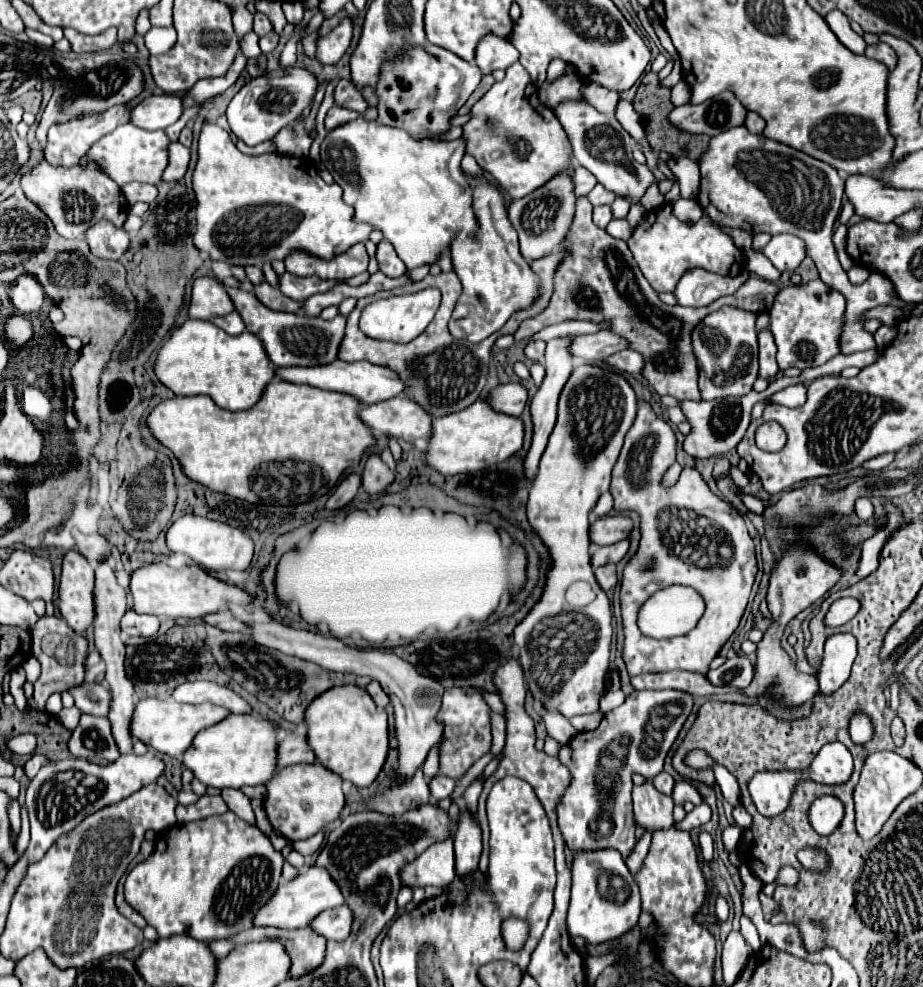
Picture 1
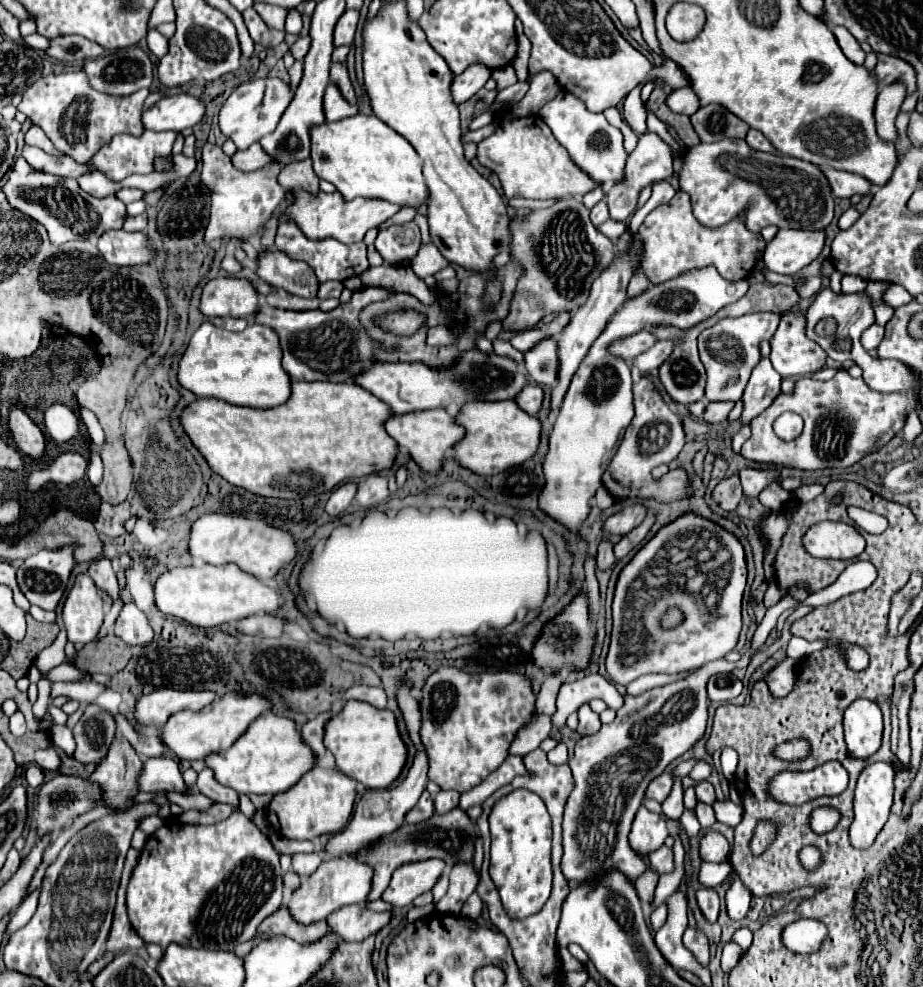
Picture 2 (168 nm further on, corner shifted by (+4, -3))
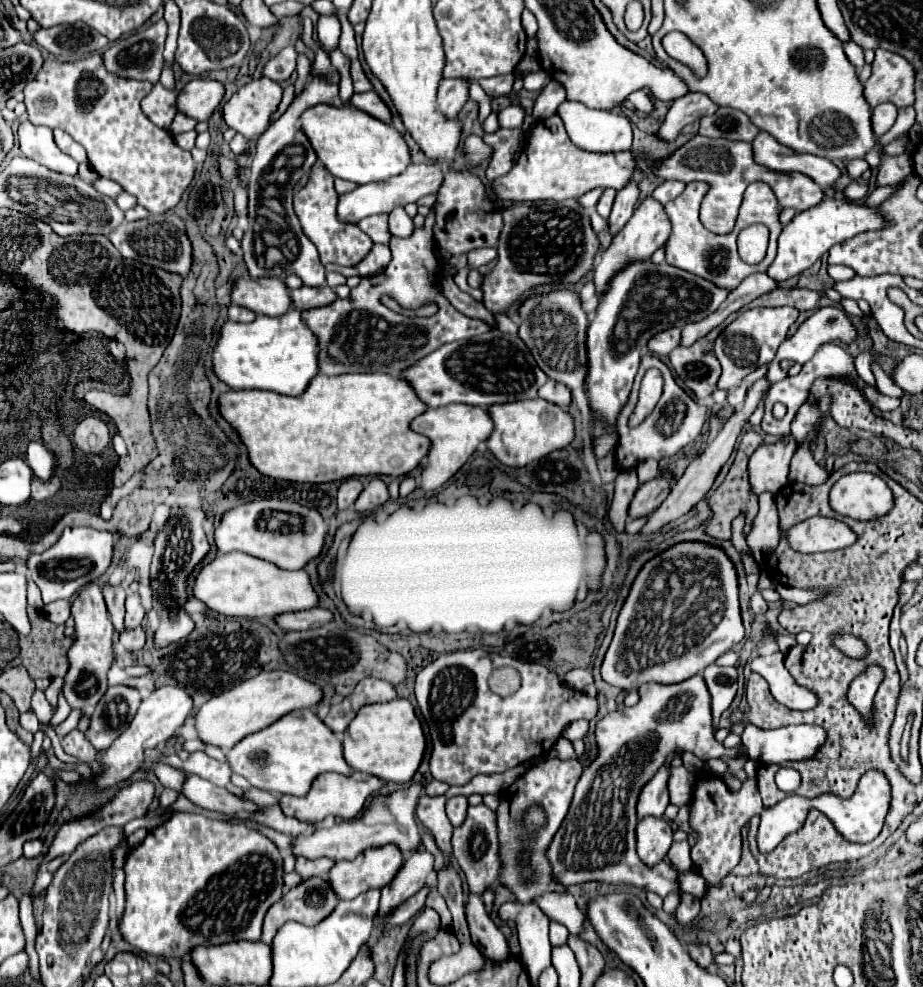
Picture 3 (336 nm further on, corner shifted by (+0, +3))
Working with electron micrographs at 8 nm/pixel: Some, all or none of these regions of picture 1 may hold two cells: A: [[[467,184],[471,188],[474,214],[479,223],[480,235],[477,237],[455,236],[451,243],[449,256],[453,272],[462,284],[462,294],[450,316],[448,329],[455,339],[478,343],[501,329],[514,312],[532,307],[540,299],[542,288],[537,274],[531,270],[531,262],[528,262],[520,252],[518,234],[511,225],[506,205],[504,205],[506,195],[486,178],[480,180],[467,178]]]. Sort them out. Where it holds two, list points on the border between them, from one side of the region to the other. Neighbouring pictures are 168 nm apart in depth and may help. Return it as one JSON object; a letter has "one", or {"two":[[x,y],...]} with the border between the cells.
{"A":"one"}

